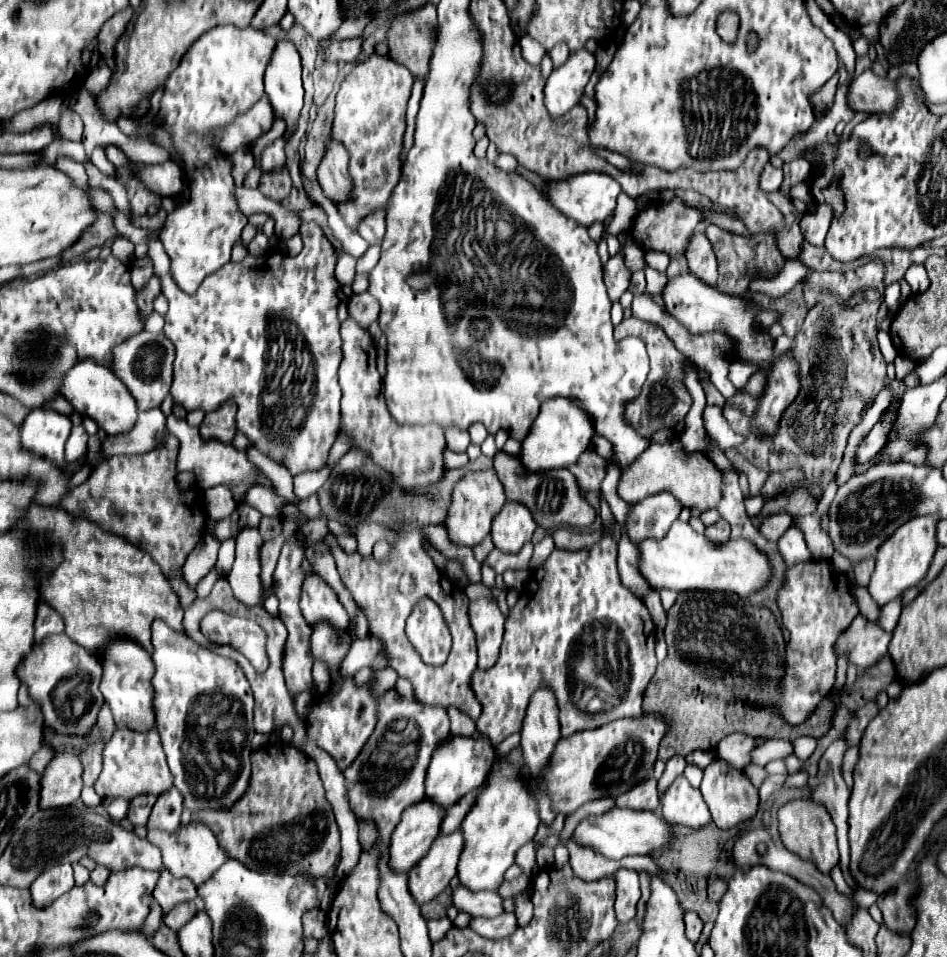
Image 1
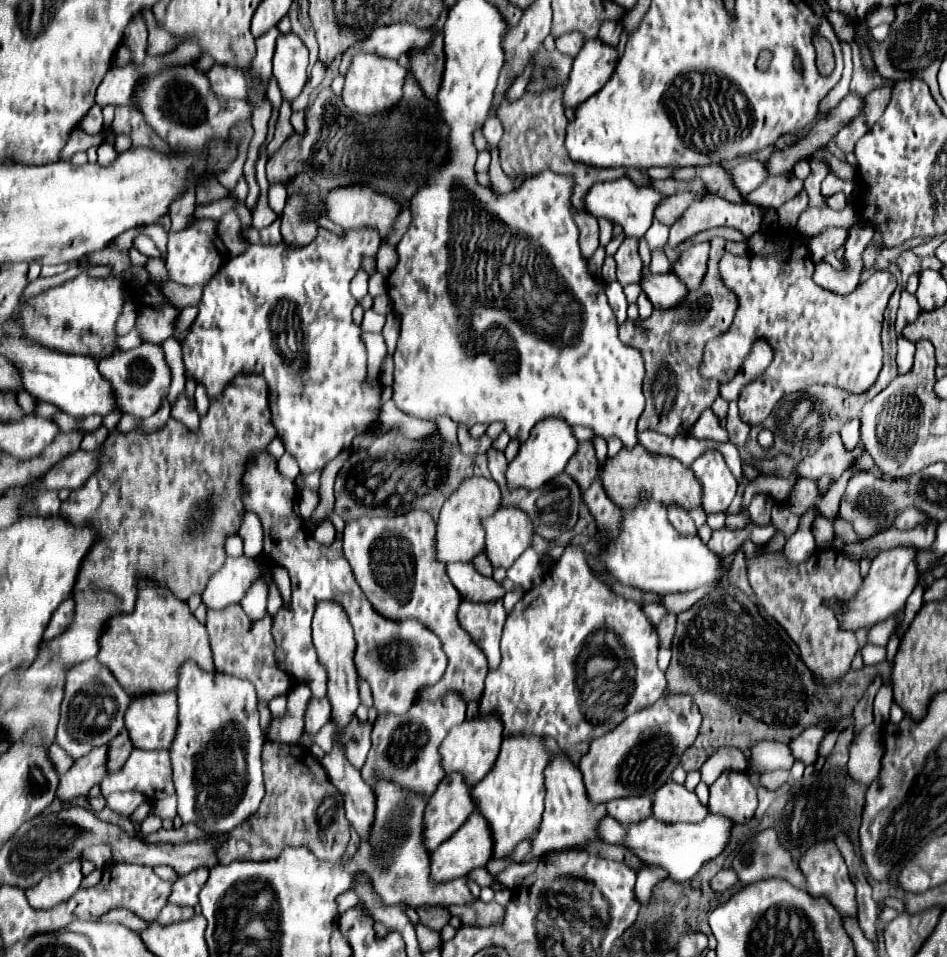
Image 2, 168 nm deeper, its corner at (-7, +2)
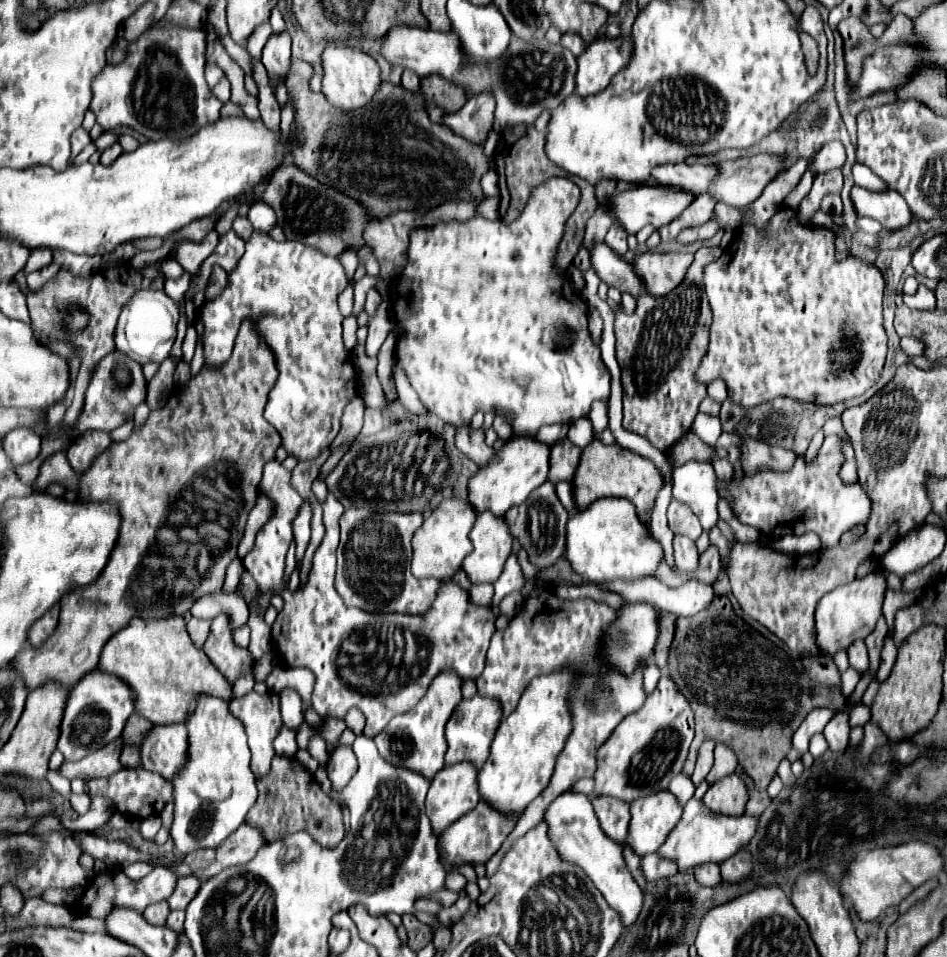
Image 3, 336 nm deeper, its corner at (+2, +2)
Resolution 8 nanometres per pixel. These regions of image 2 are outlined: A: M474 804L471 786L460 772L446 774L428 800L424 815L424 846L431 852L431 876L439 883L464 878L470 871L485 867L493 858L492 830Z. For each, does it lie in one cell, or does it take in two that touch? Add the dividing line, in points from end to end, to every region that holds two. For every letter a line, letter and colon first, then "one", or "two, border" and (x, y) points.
A: two, border (475, 810), (452, 834), (430, 851)

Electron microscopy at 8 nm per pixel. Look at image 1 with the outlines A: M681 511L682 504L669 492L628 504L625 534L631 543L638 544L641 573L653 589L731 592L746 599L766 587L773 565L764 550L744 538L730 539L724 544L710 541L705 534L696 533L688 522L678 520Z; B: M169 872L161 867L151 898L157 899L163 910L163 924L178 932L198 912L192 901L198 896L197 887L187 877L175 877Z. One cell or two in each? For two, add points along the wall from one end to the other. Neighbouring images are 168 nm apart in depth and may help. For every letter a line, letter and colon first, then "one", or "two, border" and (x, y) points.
A: two, border (677, 520), (670, 525), (662, 537), (649, 537), (637, 543)
B: two, border (191, 901), (181, 902), (164, 914)

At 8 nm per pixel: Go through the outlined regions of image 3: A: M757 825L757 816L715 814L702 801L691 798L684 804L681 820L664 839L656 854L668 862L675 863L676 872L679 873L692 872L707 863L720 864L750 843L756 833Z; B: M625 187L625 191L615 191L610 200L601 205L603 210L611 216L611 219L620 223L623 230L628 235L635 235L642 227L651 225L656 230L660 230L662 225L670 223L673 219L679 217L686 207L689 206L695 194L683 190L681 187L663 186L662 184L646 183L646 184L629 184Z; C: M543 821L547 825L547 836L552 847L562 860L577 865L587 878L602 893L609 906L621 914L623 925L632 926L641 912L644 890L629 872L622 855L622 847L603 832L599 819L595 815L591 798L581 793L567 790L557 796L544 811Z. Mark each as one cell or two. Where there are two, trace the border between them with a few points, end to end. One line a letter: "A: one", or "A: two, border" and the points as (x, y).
A: one
B: one
C: one

